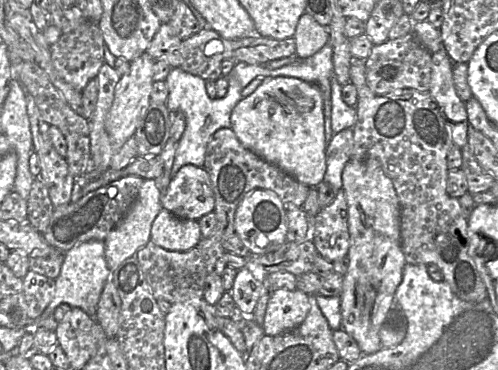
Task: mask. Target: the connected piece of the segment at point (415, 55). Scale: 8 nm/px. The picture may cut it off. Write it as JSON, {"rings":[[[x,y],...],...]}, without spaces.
{"rings":[[[413,31],[401,38],[388,39],[381,45],[373,46],[370,55],[365,60],[366,82],[372,92],[385,95],[403,89],[414,89],[428,92],[432,75],[432,53],[419,41]]]}

